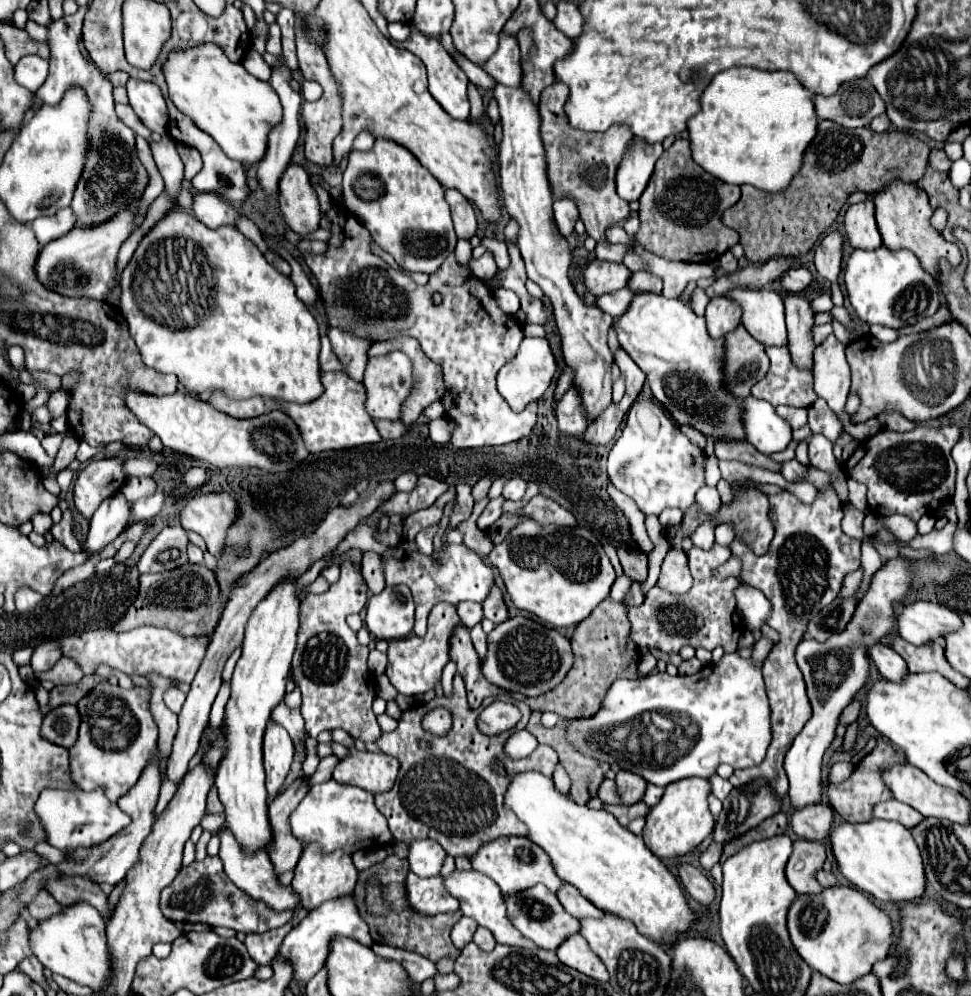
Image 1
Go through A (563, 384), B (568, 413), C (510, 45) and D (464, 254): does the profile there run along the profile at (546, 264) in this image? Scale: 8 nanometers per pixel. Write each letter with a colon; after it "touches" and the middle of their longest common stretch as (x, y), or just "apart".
A: touches (573, 371)
B: touches (582, 403)
C: touches (509, 85)
D: apart

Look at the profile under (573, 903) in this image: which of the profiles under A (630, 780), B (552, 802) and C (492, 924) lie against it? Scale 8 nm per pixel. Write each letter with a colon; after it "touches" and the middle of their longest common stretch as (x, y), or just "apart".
A: apart
B: touches (584, 895)
C: apart

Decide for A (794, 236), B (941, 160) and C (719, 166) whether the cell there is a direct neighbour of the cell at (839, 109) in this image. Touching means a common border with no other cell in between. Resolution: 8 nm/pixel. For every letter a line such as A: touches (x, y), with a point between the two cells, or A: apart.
A: touches (843, 126)
B: apart
C: touches (814, 109)

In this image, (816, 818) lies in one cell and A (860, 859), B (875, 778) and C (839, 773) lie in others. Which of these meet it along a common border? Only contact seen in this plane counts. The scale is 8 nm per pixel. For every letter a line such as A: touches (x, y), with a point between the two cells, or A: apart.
A: touches (831, 830)
B: touches (833, 810)
C: apart

